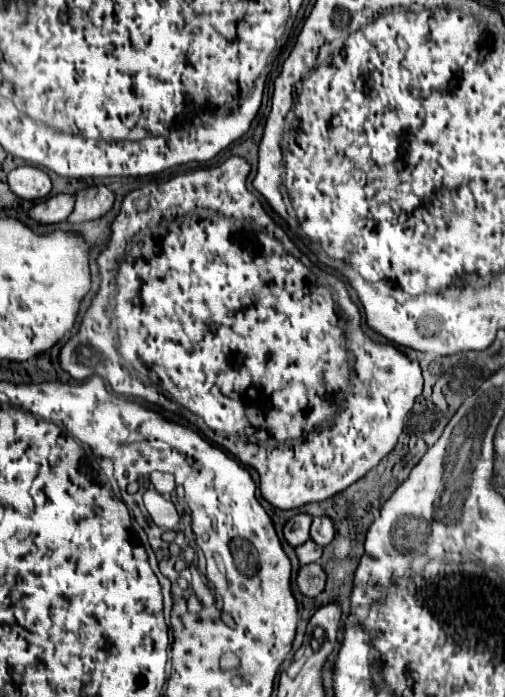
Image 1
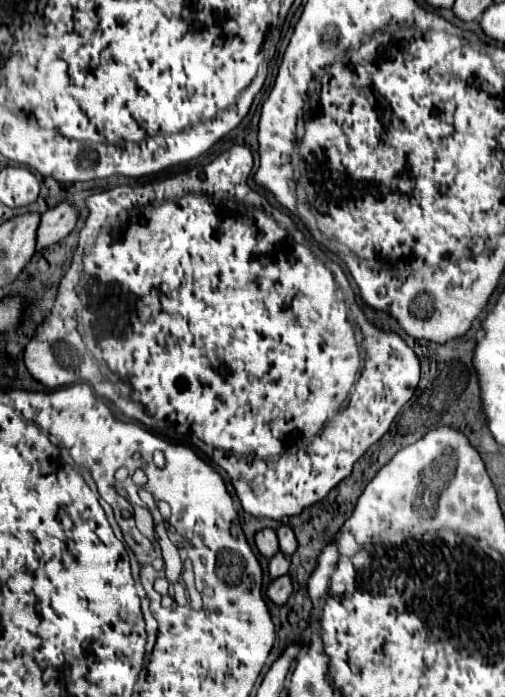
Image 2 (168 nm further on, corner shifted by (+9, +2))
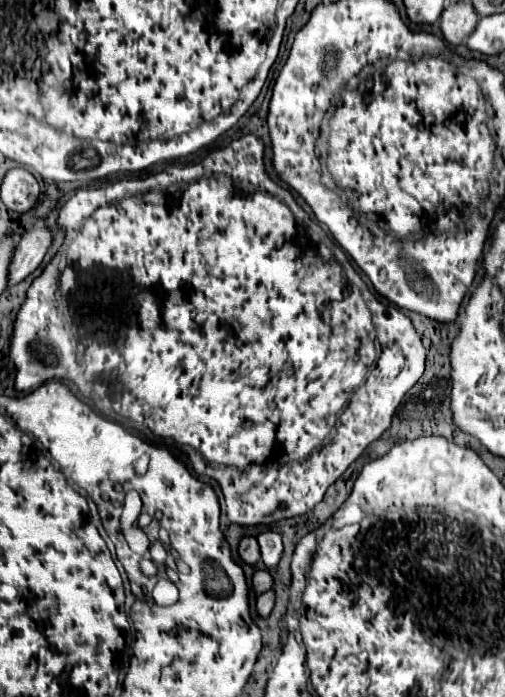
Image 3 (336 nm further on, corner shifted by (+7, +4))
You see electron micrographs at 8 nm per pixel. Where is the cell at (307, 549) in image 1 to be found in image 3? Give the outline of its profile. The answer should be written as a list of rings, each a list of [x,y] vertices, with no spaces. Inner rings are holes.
[[[257,570],[257,572],[253,574],[253,578],[251,578],[251,588],[253,588],[255,594],[267,592],[271,586],[273,586],[273,582],[271,582],[267,570]]]

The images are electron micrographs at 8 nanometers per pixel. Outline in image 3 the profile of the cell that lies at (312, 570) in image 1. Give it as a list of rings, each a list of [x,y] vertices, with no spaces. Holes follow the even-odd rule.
[[[269,590],[269,592],[261,594],[261,596],[257,596],[257,600],[255,600],[255,610],[257,610],[257,614],[259,614],[261,618],[267,618],[267,614],[273,610],[273,604],[275,604],[275,600],[273,600],[273,590]]]

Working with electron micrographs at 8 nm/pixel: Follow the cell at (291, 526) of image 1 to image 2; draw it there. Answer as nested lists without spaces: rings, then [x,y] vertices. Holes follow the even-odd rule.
[[[263,528],[255,534],[255,546],[259,550],[261,556],[275,556],[275,552],[279,552],[279,538],[277,538],[277,530],[273,528]]]

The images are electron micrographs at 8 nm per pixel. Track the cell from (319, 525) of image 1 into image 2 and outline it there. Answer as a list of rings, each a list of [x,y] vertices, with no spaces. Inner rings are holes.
[[[283,524],[283,526],[277,528],[277,532],[279,532],[281,550],[287,552],[287,554],[293,554],[293,552],[297,550],[297,544],[299,544],[299,542],[297,542],[297,536],[295,536],[295,532],[293,532],[293,528],[287,526],[287,524]]]

